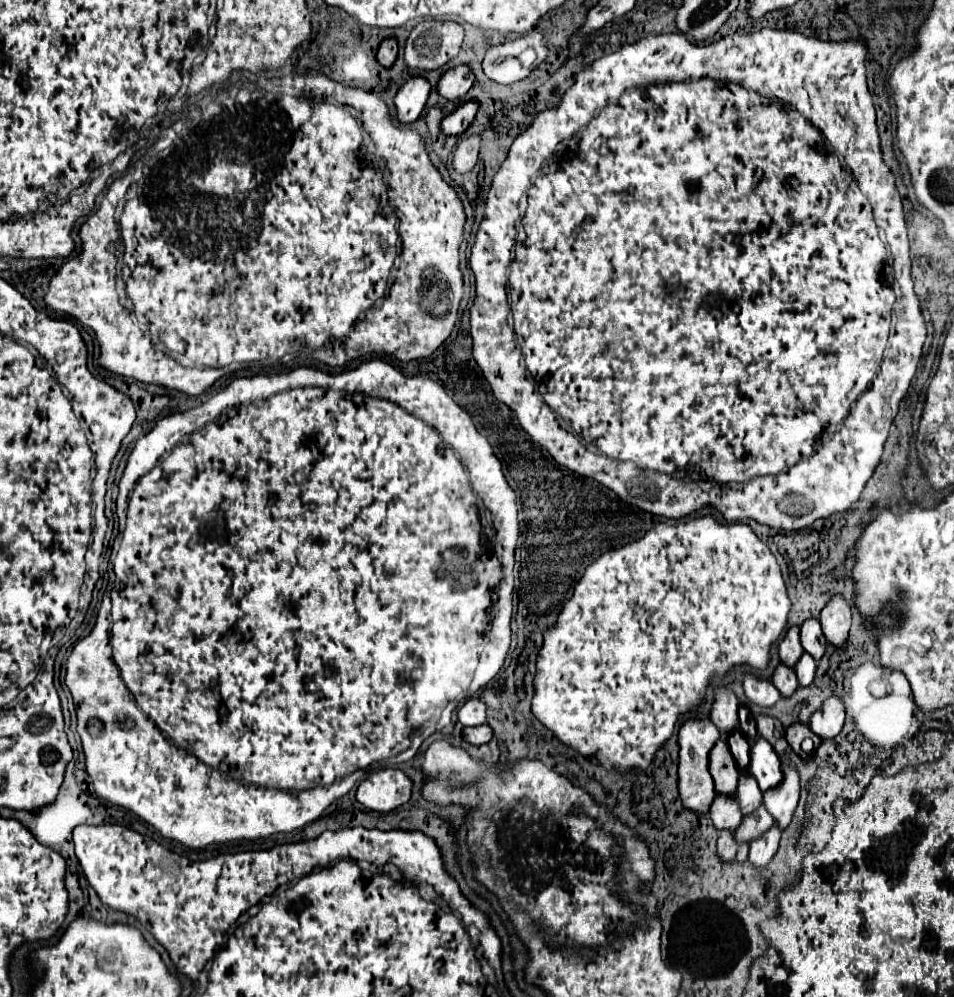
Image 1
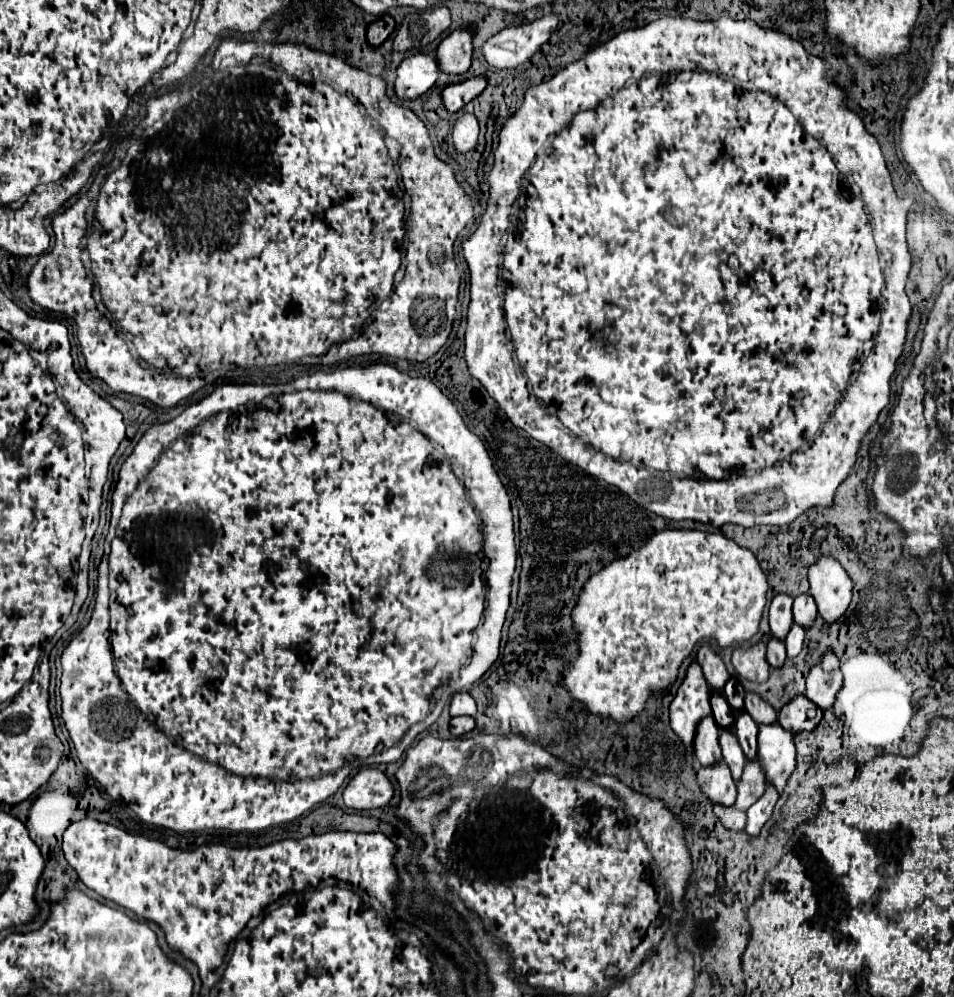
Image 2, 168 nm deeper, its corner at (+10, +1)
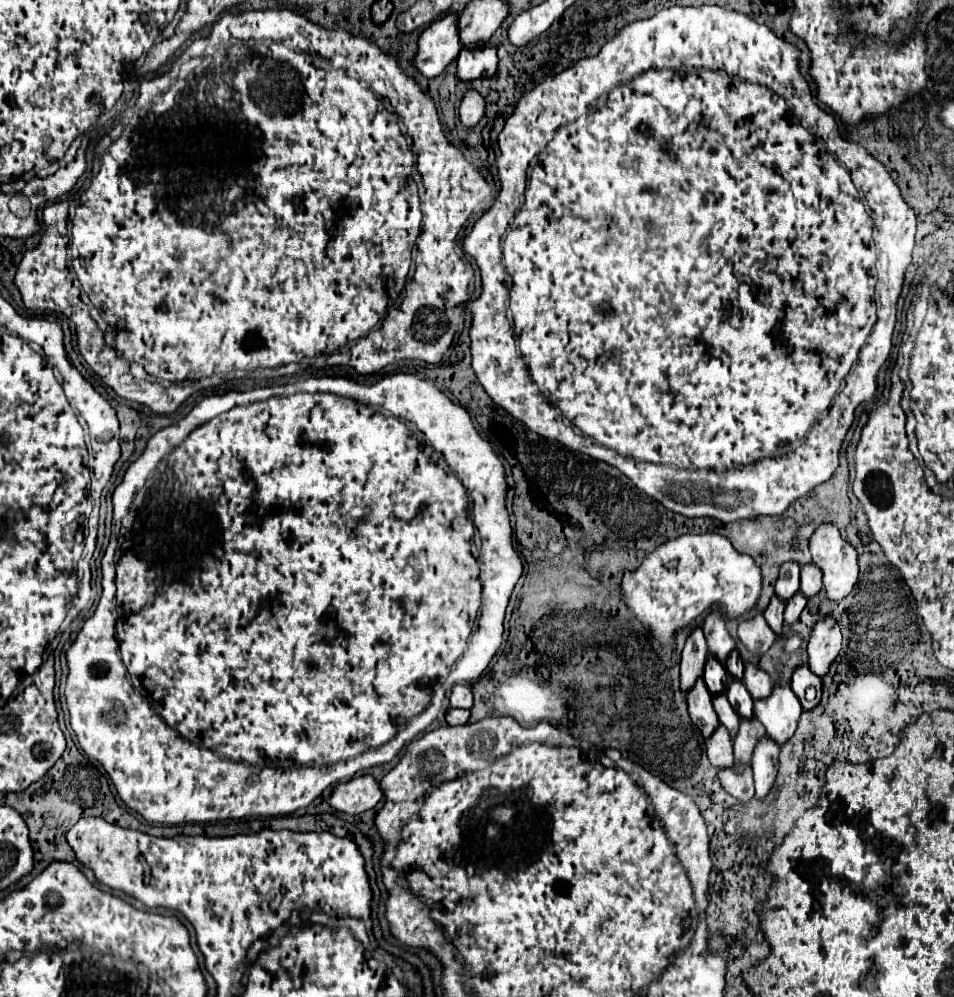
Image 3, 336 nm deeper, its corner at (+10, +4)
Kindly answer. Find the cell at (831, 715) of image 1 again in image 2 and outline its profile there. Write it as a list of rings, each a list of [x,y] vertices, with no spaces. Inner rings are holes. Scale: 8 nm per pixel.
[[[828,650],[822,654],[822,660],[810,668],[806,678],[806,696],[822,710],[832,708],[836,694],[842,686],[842,672],[838,656]]]

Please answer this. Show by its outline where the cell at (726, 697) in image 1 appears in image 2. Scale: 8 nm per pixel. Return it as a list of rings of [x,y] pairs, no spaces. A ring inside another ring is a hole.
[[[702,644],[702,648],[696,654],[696,660],[700,662],[700,666],[704,670],[704,678],[706,678],[708,686],[710,686],[710,690],[724,690],[724,684],[728,682],[730,674],[726,670],[726,664],[712,650],[710,644]]]

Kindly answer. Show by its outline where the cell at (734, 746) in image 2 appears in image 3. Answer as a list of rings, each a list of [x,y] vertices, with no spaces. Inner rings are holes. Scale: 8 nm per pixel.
[[[714,695],[712,701],[714,701],[714,709],[716,709],[716,713],[718,713],[720,723],[728,729],[730,737],[734,739],[734,737],[736,737],[736,727],[740,727],[740,717],[738,717],[736,711],[732,709],[732,705],[728,703],[726,695]]]

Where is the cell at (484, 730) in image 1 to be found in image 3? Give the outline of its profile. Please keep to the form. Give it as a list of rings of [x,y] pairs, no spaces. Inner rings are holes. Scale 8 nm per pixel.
[[[448,709],[446,713],[448,725],[466,725],[468,719],[470,719],[470,711],[466,709]]]

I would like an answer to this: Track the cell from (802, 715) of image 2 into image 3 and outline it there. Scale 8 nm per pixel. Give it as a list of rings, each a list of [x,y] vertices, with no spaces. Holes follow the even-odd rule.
[[[806,665],[798,667],[798,671],[792,675],[792,691],[796,691],[796,697],[800,699],[804,711],[812,711],[820,703],[820,689],[822,689],[820,677],[816,679],[816,675]],[[810,687],[814,687],[814,691],[816,691],[816,697],[812,701],[806,699],[806,691]]]

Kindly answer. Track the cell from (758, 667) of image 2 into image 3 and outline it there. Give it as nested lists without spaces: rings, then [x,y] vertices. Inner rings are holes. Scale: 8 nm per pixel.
[[[758,615],[750,621],[740,623],[738,639],[754,657],[758,657],[772,647],[772,639],[776,639],[776,635],[770,631],[770,627],[766,627],[764,617]]]

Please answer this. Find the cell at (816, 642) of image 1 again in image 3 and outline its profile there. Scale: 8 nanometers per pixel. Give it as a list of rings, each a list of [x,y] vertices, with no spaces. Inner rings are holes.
[[[806,565],[802,569],[802,579],[800,579],[800,593],[810,599],[814,593],[818,593],[822,589],[822,575],[818,573],[820,569],[816,569],[814,565]]]

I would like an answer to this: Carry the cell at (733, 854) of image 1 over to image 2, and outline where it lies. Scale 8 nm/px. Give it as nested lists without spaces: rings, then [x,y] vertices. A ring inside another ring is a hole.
[[[716,806],[714,810],[716,810],[720,822],[726,824],[726,826],[730,826],[732,830],[744,828],[744,824],[746,824],[746,812],[744,810],[738,810],[734,806],[724,806],[724,808],[722,806]]]

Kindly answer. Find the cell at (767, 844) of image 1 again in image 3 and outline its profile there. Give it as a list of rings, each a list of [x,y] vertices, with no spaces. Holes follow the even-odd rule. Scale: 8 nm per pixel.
[[[768,737],[760,739],[754,751],[752,771],[754,771],[754,787],[756,787],[758,801],[764,801],[768,797],[768,791],[772,791],[774,787],[776,773],[778,773],[778,753],[780,753],[780,747]]]

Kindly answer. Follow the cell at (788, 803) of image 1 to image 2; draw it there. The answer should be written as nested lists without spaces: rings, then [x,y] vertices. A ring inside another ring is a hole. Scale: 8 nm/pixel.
[[[758,724],[758,754],[764,762],[766,778],[772,778],[772,784],[778,792],[784,790],[788,776],[796,766],[794,734],[774,724]]]

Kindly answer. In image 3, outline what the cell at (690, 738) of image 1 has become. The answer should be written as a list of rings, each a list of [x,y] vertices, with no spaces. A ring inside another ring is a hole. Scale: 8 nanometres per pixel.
[[[696,629],[682,651],[682,663],[680,663],[680,689],[686,695],[694,683],[702,677],[704,673],[704,663],[708,661],[708,647],[706,639],[702,635],[702,629]]]

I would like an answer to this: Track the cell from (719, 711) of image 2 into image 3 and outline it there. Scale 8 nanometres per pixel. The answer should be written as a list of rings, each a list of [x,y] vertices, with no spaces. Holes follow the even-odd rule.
[[[708,657],[702,677],[704,677],[704,683],[706,683],[706,687],[708,687],[708,691],[712,695],[720,695],[720,693],[724,693],[728,689],[730,675],[726,673],[724,665],[720,661],[716,661],[714,657]]]

